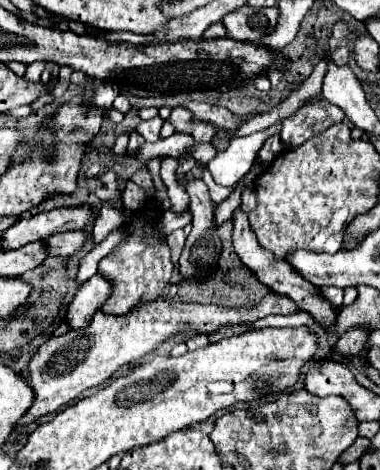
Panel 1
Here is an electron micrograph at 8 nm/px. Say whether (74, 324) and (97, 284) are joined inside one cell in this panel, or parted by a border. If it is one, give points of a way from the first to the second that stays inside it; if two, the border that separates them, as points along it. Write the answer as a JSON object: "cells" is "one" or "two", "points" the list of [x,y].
{"cells":"one","points":[[86,303]]}

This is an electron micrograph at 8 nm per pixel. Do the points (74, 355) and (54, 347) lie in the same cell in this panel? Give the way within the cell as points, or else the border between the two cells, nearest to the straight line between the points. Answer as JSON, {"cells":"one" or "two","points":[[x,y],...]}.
{"cells":"one","points":[[64,347]]}

